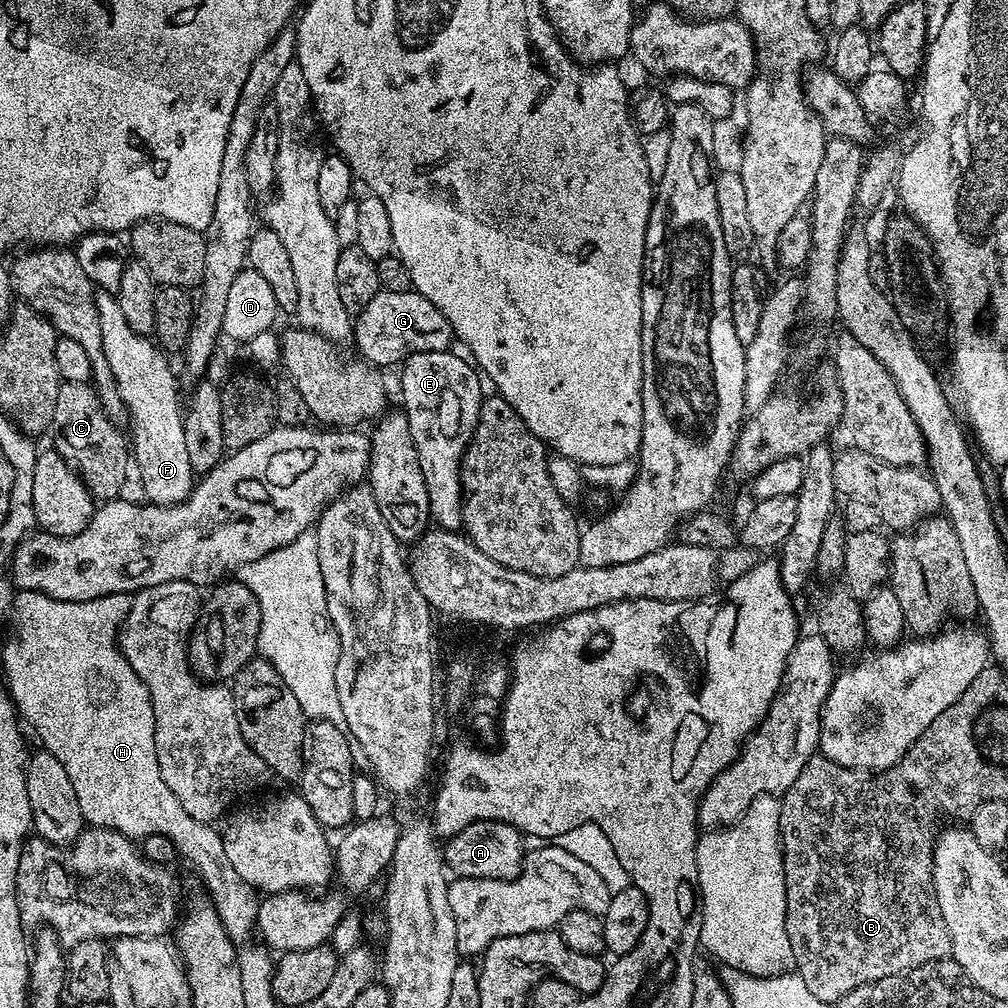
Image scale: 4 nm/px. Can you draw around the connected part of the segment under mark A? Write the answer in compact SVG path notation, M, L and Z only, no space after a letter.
M479 820L458 834L447 837L442 848L442 859L453 877L486 878L487 880L513 880L526 855L525 837L514 826L501 820Z

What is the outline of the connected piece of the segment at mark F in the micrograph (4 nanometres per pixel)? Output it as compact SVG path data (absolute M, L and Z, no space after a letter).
M97 295L96 305L102 326L104 353L130 420L132 416L134 464L140 467L143 499L154 504L181 504L192 492L194 473L190 466L190 454L186 454L180 392L176 389L176 376L168 365L169 357L149 337L140 336L130 328L130 322L126 322L126 314L122 314L120 301L115 295Z

